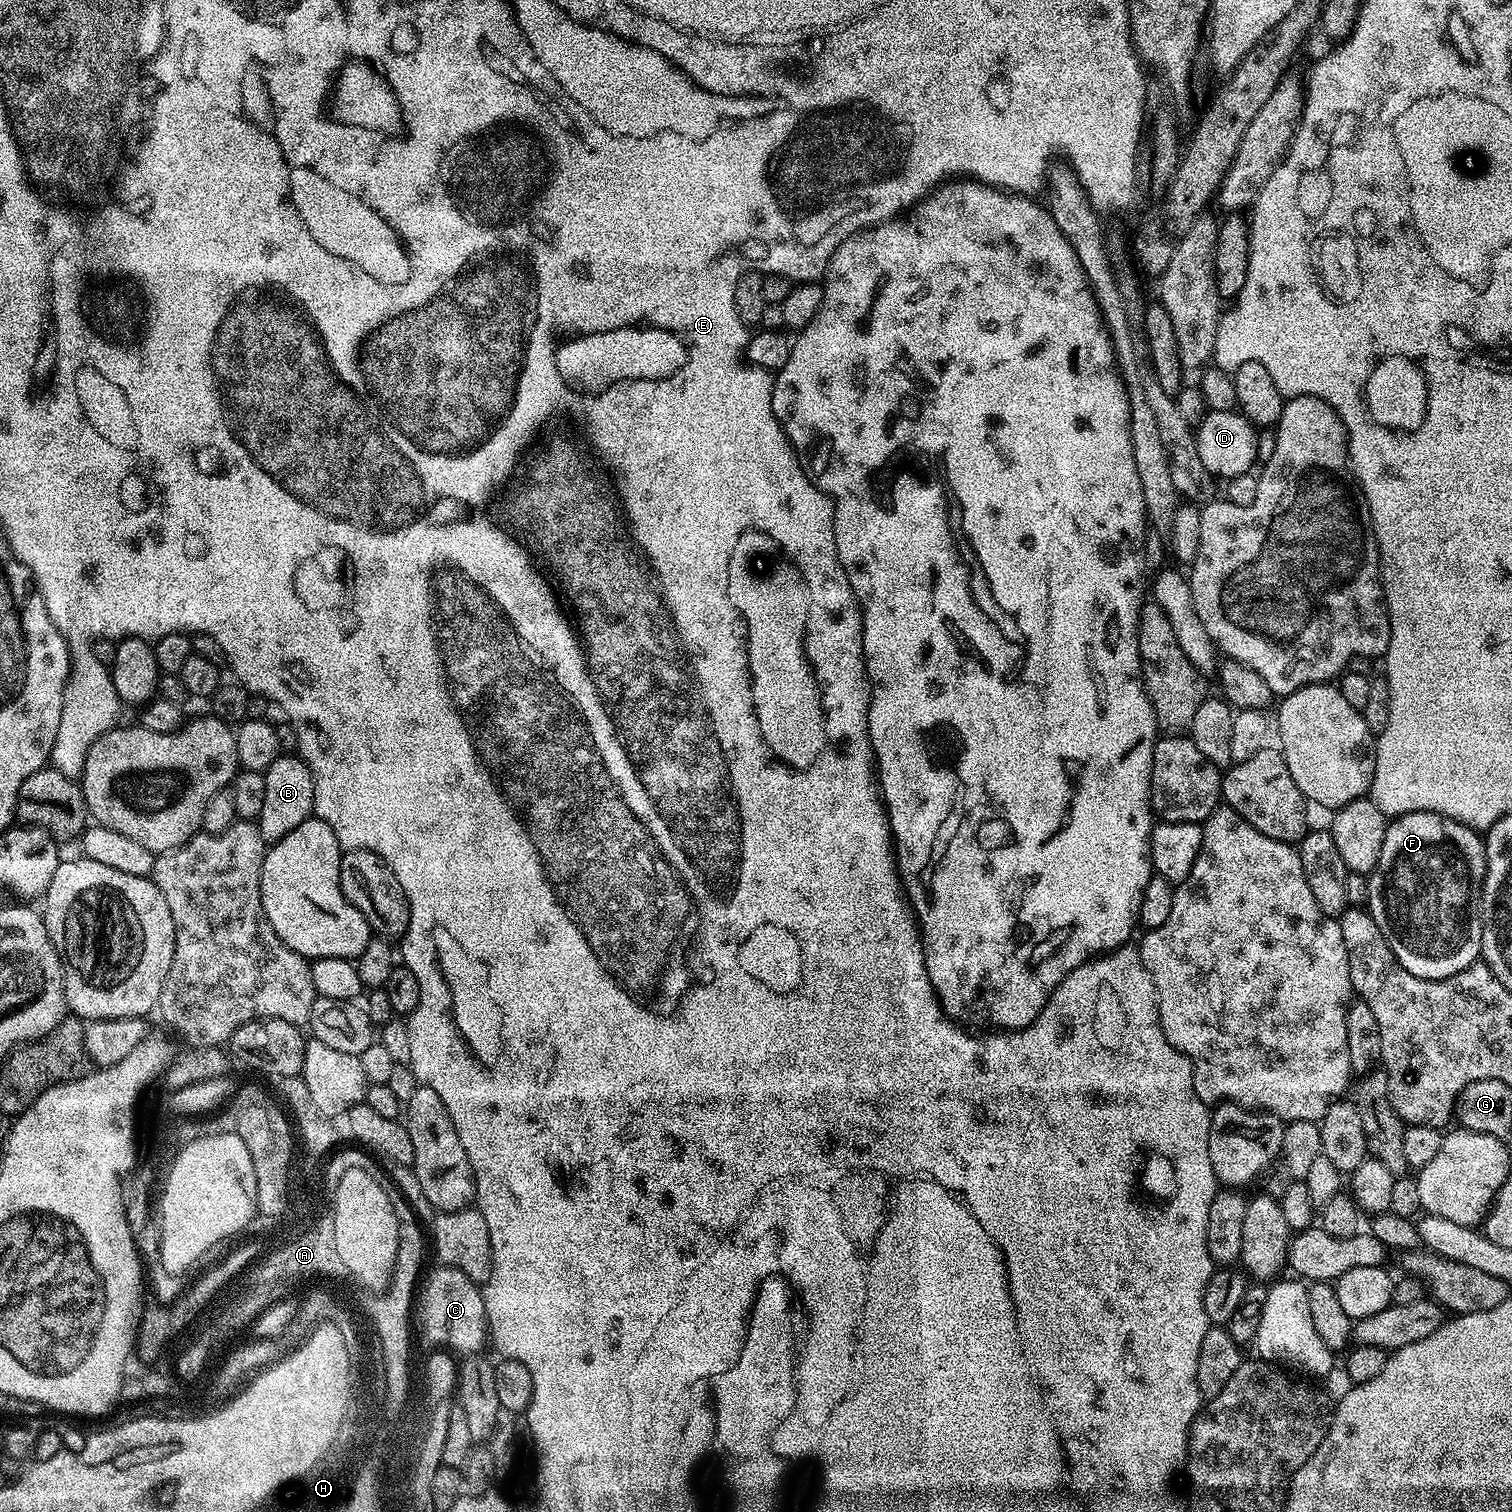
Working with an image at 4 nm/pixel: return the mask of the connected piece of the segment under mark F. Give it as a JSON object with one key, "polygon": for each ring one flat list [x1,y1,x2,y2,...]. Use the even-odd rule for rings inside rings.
{"polygon":[[1411,812,1405,816,1397,816,1391,821,1386,830,1386,838,1382,842,1382,858,1378,858,1378,866,1368,876,1368,902,1366,911,1369,916,1378,922,1378,930,1386,938,1390,950,1418,978,1427,980,1441,980,1447,976,1458,974,1458,970,1466,970,1466,966,1477,963,1480,954,1480,913,1478,911,1478,893,1480,885,1484,882,1484,867,1486,866,1486,850,1484,849,1484,836,1479,831,1462,822,1454,822,1442,814,1433,812]]}

